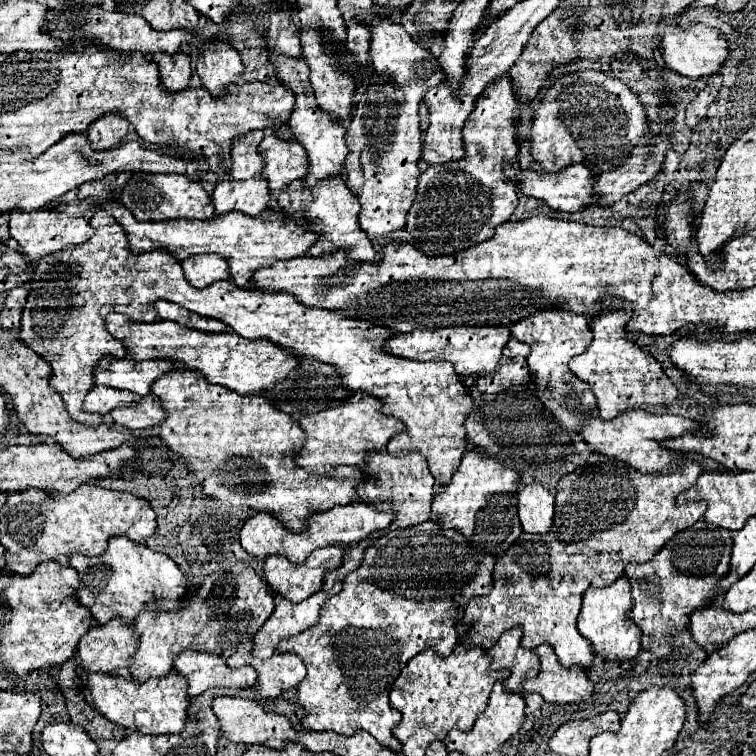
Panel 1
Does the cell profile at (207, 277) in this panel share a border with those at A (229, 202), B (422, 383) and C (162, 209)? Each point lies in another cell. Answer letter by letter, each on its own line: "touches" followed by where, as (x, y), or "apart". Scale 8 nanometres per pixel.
A: apart
B: touches (195, 286)
C: apart

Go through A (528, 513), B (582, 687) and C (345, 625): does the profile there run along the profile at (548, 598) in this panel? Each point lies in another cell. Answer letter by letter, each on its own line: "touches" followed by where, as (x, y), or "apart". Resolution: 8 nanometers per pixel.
A: touches (552, 523)
B: touches (558, 658)
C: touches (491, 587)

